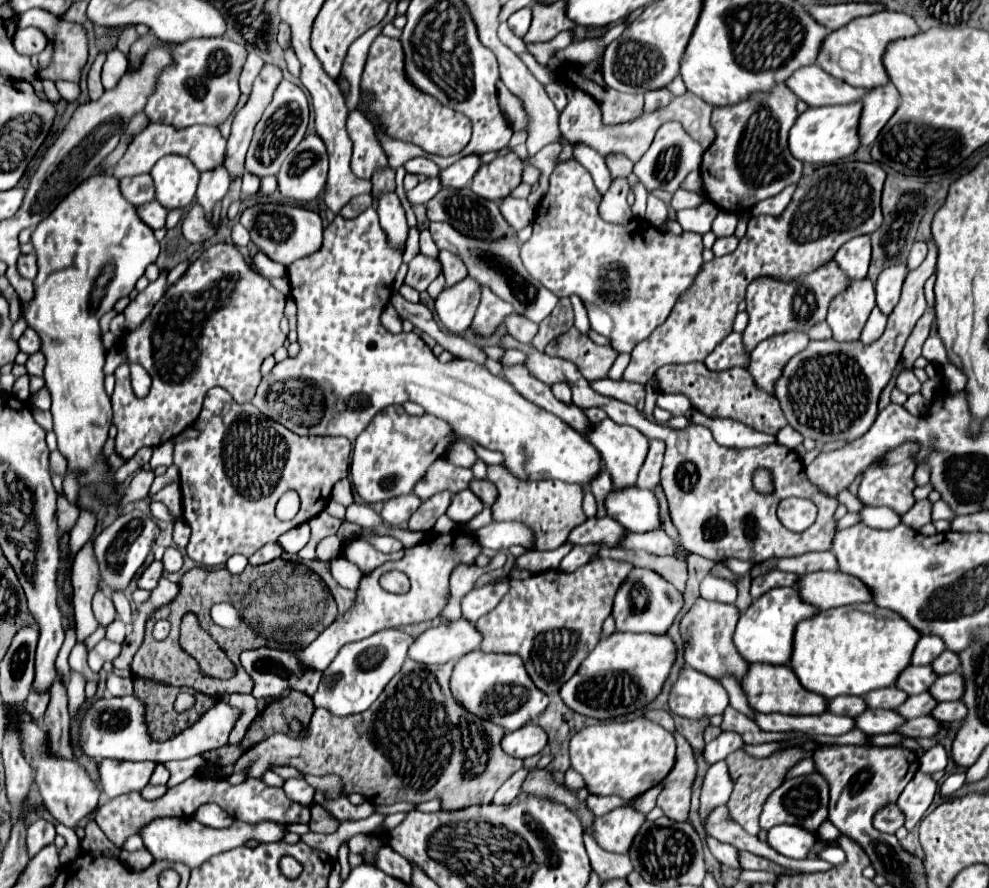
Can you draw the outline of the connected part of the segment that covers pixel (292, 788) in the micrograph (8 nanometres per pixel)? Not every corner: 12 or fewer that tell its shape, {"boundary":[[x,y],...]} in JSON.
{"boundary":[[290,778],[282,790],[294,802],[314,804],[314,788],[304,778]]}

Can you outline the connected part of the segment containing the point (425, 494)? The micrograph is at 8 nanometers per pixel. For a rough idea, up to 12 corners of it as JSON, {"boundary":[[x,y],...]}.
{"boundary":[[436,462],[414,494],[428,500],[444,490],[468,488],[472,470]]}

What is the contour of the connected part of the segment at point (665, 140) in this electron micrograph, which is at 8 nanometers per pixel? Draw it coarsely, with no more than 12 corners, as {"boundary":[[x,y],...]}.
{"boundary":[[678,122],[656,132],[634,174],[676,192],[704,148]]}

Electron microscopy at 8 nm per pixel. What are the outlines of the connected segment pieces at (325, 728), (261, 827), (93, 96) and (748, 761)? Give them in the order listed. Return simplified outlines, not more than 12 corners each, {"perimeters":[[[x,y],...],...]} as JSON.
{"perimeters":[[[454,662],[402,670],[366,712],[315,709],[234,772],[334,774],[374,806],[488,804],[504,728],[456,706]],[[194,818],[142,826],[156,860],[200,866],[254,842],[282,842],[288,824],[234,820],[216,830]],[[100,52],[88,72],[90,100],[104,94],[100,70],[106,54]],[[800,748],[754,758],[726,758],[734,792],[728,810],[748,834],[758,834],[766,798],[788,770],[812,756]]]}

